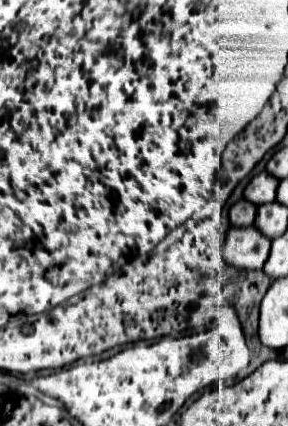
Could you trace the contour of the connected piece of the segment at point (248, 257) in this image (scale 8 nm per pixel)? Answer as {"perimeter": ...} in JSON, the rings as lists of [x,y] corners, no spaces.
{"perimeter":[[[231,227],[225,237],[223,257],[237,269],[263,269],[271,241],[255,227]]]}

